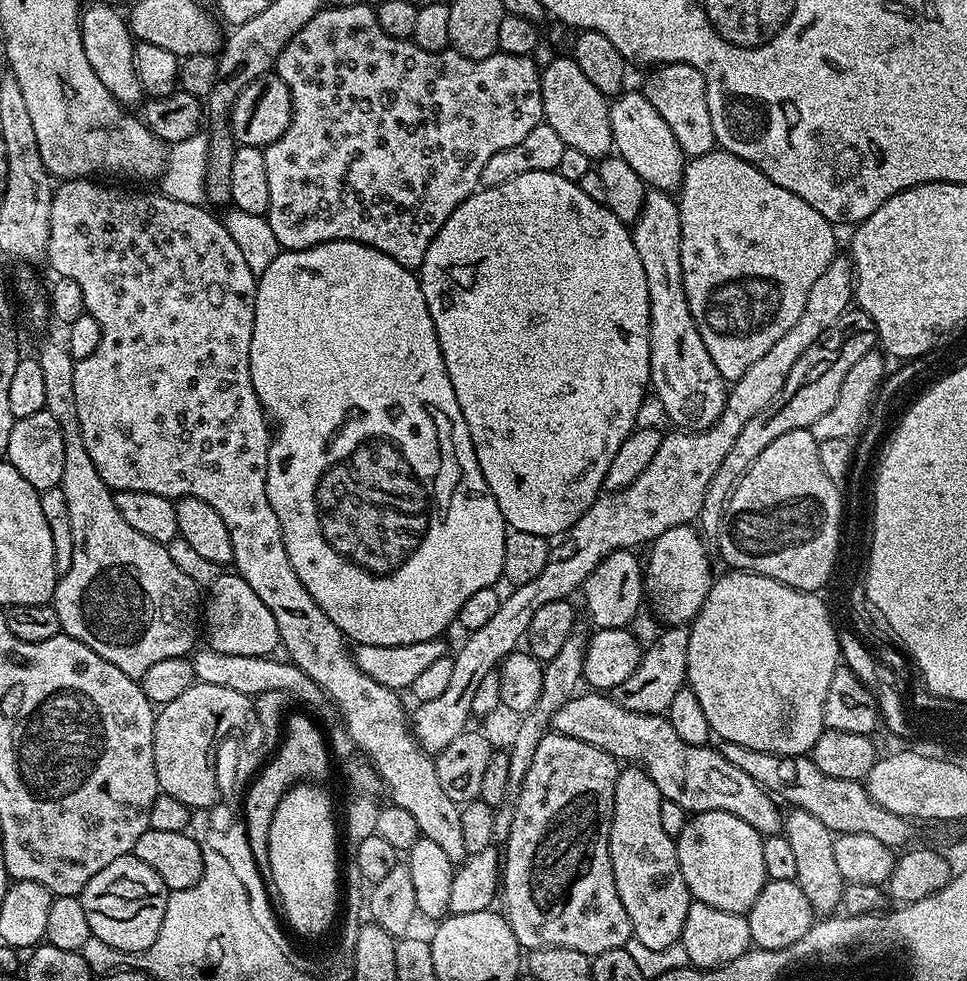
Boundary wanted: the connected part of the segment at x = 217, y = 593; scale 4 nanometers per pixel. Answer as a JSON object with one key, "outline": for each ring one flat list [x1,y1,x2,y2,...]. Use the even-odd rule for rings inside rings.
{"outline":[[236,572,219,573,208,586,202,606,202,634,206,636,207,647,236,656,269,657,281,645,274,614,263,605,250,584]]}

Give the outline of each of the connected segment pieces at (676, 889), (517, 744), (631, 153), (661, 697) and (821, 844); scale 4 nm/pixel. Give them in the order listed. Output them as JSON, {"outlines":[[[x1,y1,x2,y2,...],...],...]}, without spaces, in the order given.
{"outlines":[[[639,766,621,767,616,779,610,826,610,862,614,870,614,886,618,886,618,898,622,898,622,906,626,906,634,939,649,950,666,950,666,946,678,944,682,925,686,923,686,910,692,905,692,892,678,866,676,841,662,827,662,797,658,786,654,786,651,777]],[[580,630,573,632,572,637,562,646,562,650,558,650,558,654,554,654,554,658,550,658,543,665,542,694,538,698,538,702,534,702,534,706,530,706,530,710,519,717,520,729,512,736,512,748,507,749,510,758,509,793,519,792,522,782,526,778,526,772,530,770,530,762,534,762,534,750,538,750,538,742,542,742,544,735,550,731,558,706,565,704,571,696,577,695,579,688,576,687,581,687,584,679,584,659,588,649,585,633,582,634,582,632]],[[625,90,610,104,610,124,615,151,638,173,649,189,671,193,684,180,686,157,678,146,678,138,666,126,662,114,650,106,643,91]],[[668,626,665,632,643,649,640,664,630,674,624,684,611,689,610,695,616,703,626,710,634,710,638,714,654,714,659,716,667,713,670,702,678,690,686,687,688,679,688,628,684,626]],[[798,807,791,809,792,813,784,816,783,835,788,837,790,846,794,850,798,865,798,874,795,881,800,885,802,894,810,898,813,913,832,914,841,907,845,881,842,874,838,874,838,865,834,862,834,833,814,814]]]}

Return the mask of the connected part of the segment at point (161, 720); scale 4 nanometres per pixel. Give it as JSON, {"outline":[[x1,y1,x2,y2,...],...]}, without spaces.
{"outline":[[197,682,190,686,174,702,163,705,156,712,154,726,154,770,160,783,160,791,178,798,187,808,212,808,220,796,220,784,216,781,216,745,221,731,220,720,230,722,253,718,253,697,227,686]]}

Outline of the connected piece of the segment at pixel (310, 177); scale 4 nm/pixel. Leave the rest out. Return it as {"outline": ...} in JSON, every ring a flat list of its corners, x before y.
{"outline":[[368,2,358,6,325,6,320,9,294,38,282,50,276,60,275,75,286,82,292,99,292,117,290,126,286,126,286,134,264,149,266,158,266,179,270,185,270,206,267,218,270,230,274,230,274,238,278,238,281,249,302,250,325,244,331,240,353,240,371,248,382,250,394,262,404,268,419,269,424,260,426,250,432,239,442,230,446,218,454,214,454,210,473,192,481,187,480,175,482,166,498,154,498,150,506,150,506,146,515,146,522,142,534,126,541,124,544,118,542,110,542,94,540,93,541,69,536,68,535,59,526,56,507,56,505,52,497,52,490,58,471,60,455,50,427,52,422,50,412,39,399,40,378,26,376,9]]}

